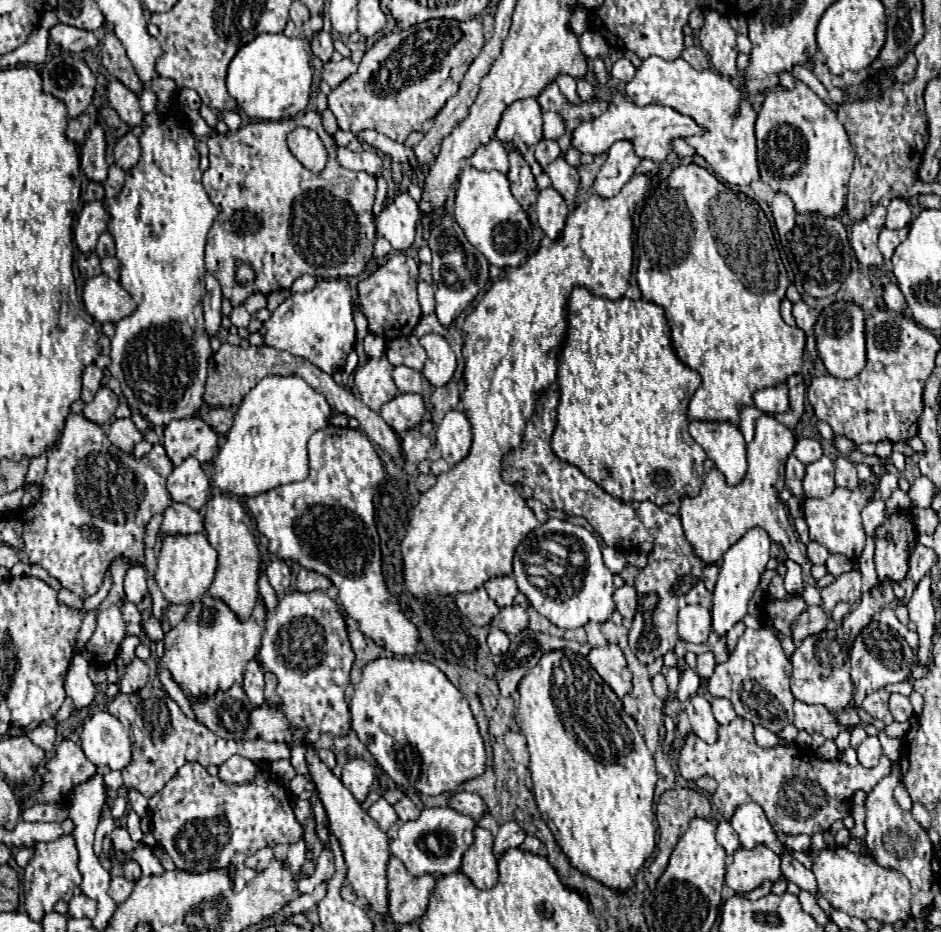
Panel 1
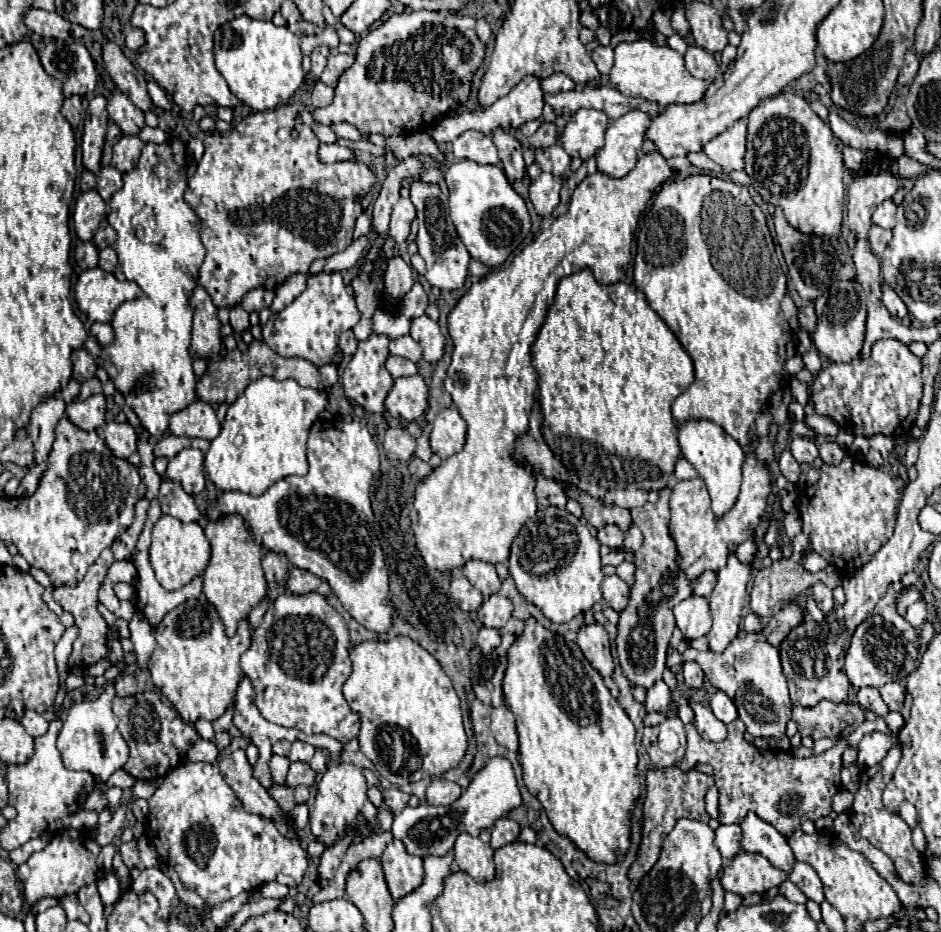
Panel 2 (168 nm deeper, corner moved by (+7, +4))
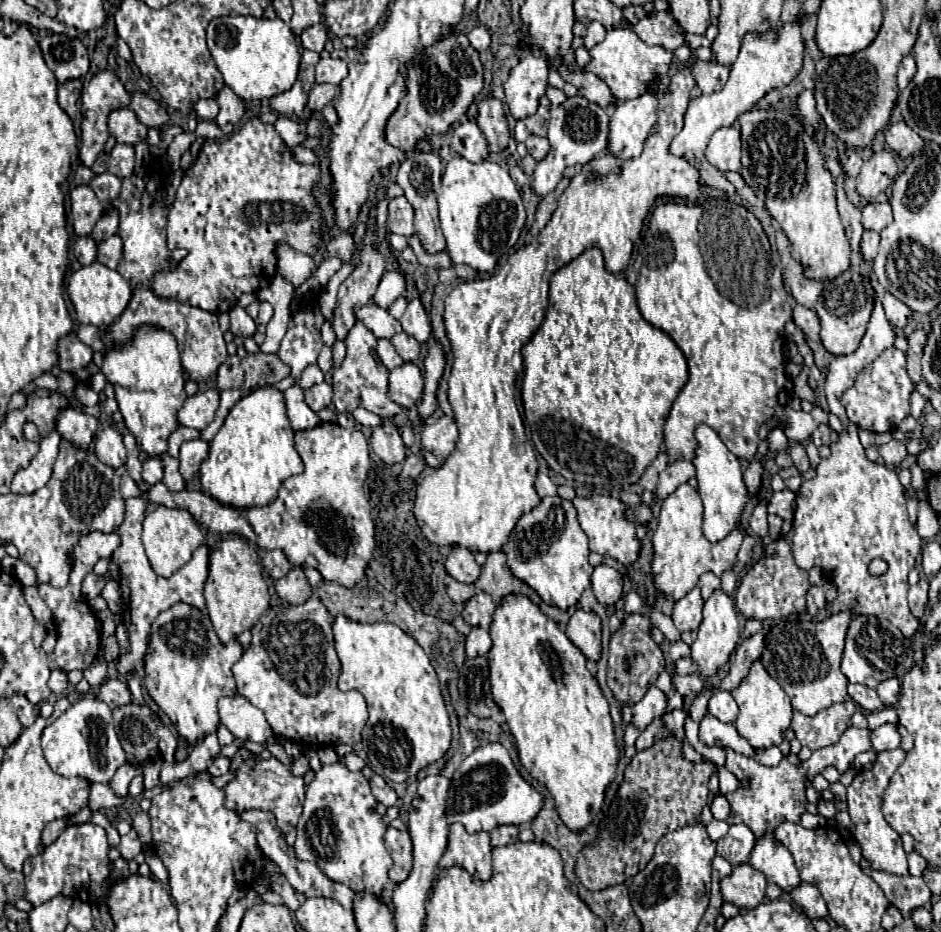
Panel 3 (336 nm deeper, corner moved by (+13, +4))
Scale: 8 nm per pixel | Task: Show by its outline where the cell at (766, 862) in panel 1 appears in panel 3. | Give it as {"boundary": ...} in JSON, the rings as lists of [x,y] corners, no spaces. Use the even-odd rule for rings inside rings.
{"boundary":[[[749,862],[733,866],[733,872],[721,880],[721,894],[725,902],[739,908],[755,908],[765,900],[767,880],[763,872],[755,870]]]}

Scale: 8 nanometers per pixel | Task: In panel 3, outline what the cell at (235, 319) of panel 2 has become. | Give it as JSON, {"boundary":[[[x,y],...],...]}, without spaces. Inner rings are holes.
{"boundary":[[[239,306],[231,308],[229,310],[229,316],[231,316],[231,328],[229,330],[233,332],[233,336],[247,338],[247,336],[253,336],[255,334],[257,326],[255,326],[255,322],[251,320],[251,316],[243,308],[239,308]]]}

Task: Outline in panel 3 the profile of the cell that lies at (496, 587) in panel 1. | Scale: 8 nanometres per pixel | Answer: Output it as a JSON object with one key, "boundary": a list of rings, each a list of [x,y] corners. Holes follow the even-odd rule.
{"boundary":[[[455,546],[445,562],[447,572],[463,584],[475,584],[475,580],[481,576],[481,566],[475,562],[473,554],[467,548]]]}

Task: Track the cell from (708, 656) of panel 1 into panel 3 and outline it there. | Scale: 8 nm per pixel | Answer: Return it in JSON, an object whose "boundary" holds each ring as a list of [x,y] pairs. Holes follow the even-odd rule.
{"boundary":[[[673,674],[673,686],[679,694],[687,696],[687,698],[693,698],[693,696],[699,696],[705,682],[699,674],[689,674],[689,676],[679,676],[679,674]]]}

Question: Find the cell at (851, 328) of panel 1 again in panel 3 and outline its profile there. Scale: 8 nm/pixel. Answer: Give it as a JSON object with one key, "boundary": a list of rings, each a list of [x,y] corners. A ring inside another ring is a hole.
{"boundary":[[[847,270],[841,276],[827,280],[823,294],[819,296],[819,300],[815,304],[815,312],[821,322],[819,338],[821,338],[821,344],[825,346],[825,350],[831,352],[833,356],[855,352],[855,348],[859,346],[859,340],[863,338],[871,310],[873,310],[873,286],[871,286],[869,278]]]}

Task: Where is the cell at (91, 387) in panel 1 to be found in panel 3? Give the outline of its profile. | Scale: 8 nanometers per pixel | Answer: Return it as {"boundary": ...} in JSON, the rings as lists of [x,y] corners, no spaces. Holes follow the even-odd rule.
{"boundary":[[[75,332],[59,340],[59,366],[63,372],[77,374],[81,368],[87,368],[93,358],[93,350],[85,346]]]}

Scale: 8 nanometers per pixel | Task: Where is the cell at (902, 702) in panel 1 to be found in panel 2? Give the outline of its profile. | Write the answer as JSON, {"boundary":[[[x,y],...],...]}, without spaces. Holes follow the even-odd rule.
{"boundary":[[[889,682],[889,684],[881,686],[879,692],[883,696],[883,702],[889,706],[889,710],[899,712],[903,708],[903,700],[905,700],[905,688],[903,688],[903,684]]]}

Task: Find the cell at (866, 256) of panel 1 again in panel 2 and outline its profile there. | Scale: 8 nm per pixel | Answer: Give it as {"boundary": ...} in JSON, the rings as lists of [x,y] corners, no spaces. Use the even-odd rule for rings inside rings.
{"boundary":[[[863,174],[855,176],[847,188],[847,222],[849,230],[857,238],[865,238],[871,226],[873,210],[887,198],[891,198],[899,188],[899,182],[893,174]]]}

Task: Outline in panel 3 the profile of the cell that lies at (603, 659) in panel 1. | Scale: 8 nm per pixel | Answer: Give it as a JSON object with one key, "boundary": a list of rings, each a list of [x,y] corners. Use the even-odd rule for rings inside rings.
{"boundary":[[[577,610],[565,630],[567,638],[587,656],[597,662],[601,658],[601,620],[593,612]]]}

